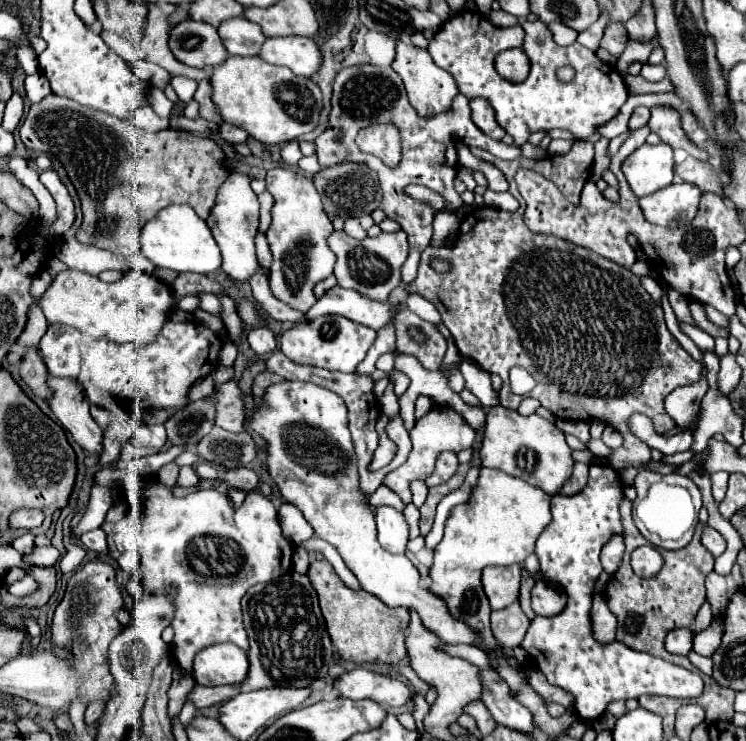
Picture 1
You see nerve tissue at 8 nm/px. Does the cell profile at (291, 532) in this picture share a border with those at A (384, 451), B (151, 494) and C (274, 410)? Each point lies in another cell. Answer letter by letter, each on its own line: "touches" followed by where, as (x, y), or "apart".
A: apart
B: touches (281, 528)
C: touches (302, 514)

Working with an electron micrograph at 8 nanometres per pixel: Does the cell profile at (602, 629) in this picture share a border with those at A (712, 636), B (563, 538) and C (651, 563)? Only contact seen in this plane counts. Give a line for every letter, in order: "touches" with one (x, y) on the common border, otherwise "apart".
A: apart
B: touches (591, 625)
C: apart

